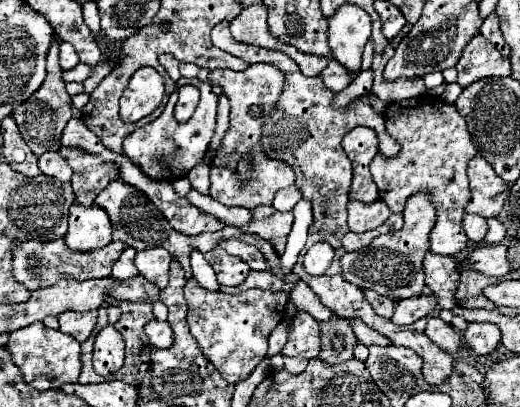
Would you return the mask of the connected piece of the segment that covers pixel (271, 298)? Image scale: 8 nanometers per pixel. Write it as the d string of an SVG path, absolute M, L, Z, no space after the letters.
M289 275L285 289L281 291L261 291L249 289L241 295L227 295L223 291L209 293L197 285L195 279L189 279L185 285L187 299L187 321L191 327L191 335L197 339L201 353L207 361L215 365L215 369L229 383L239 383L251 375L251 371L259 365L259 361L267 353L267 339L277 323L285 315L285 305L289 293L297 283L297 275Z

